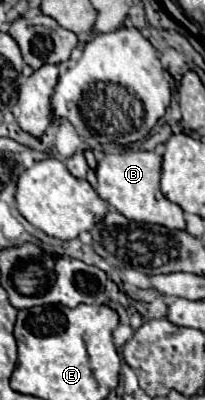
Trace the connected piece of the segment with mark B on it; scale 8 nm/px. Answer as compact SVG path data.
M123 151L105 155L97 167L97 195L115 207L127 219L151 225L163 225L167 229L185 229L185 213L179 205L163 197L159 189L161 179L161 157L153 151Z

